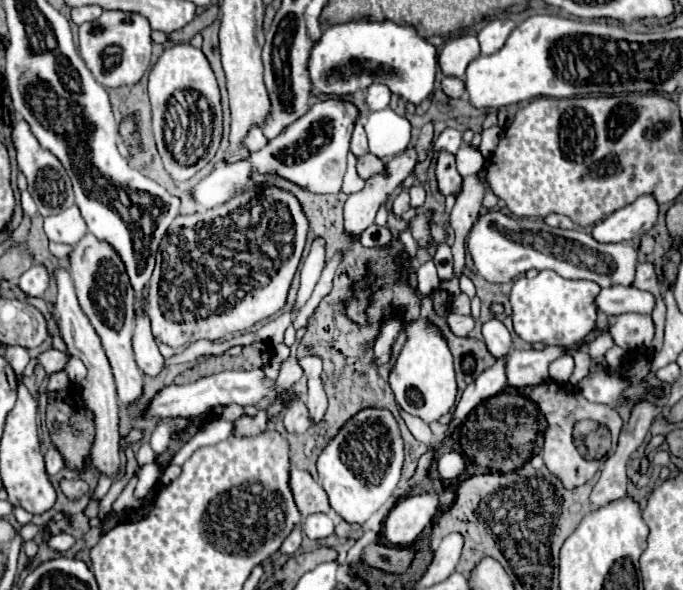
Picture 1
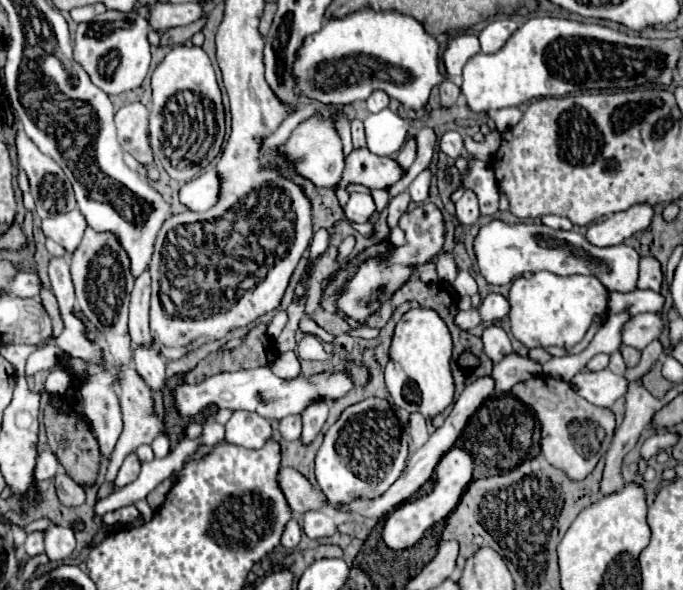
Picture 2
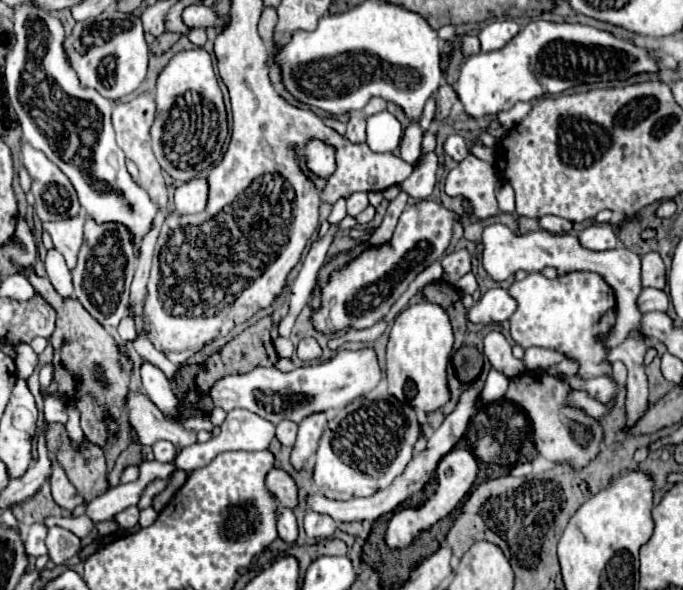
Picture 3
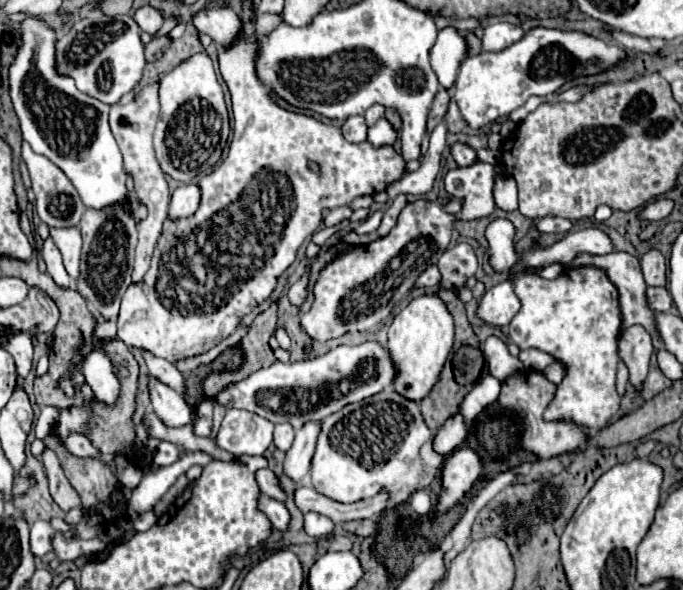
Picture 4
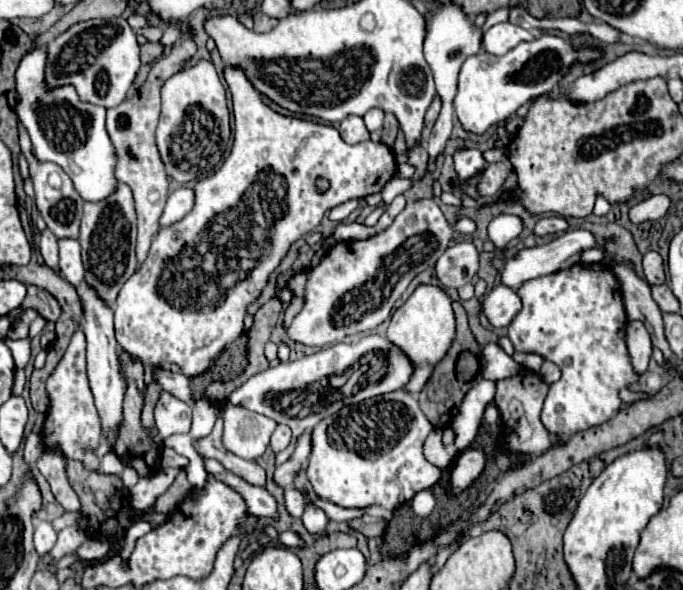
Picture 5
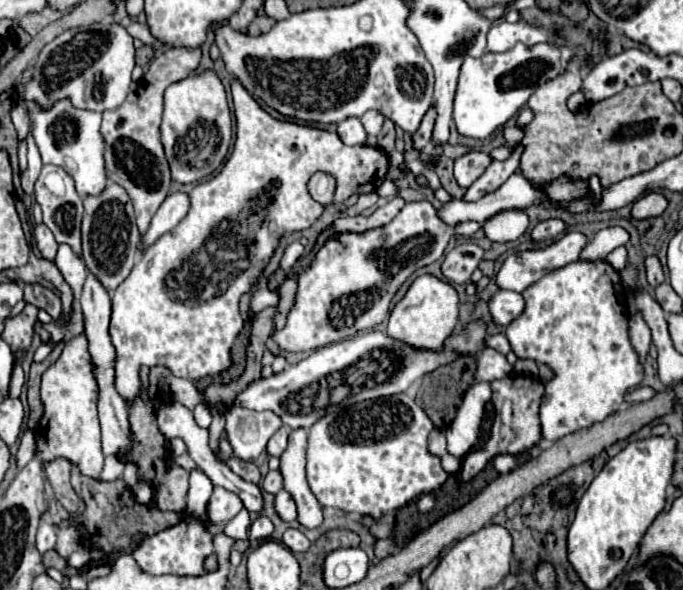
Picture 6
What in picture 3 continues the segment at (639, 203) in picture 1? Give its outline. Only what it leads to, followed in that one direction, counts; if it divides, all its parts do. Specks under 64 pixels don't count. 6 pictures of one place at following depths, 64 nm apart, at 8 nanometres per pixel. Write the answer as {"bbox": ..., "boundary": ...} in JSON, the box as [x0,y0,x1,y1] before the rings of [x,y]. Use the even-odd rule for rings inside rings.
{"bbox":[576,224,620,250],"boundary":[[[594,224],[594,226],[588,226],[586,230],[582,230],[576,238],[580,242],[582,248],[588,248],[588,250],[612,250],[616,248],[620,242],[618,242],[618,236],[616,236],[616,228],[618,224]]]}

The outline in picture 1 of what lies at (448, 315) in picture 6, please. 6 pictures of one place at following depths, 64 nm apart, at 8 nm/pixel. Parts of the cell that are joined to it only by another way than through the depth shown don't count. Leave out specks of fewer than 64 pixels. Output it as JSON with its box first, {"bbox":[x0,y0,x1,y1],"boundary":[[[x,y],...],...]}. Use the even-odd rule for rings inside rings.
{"bbox":[388,320,456,422],"boundary":[[[414,320],[404,324],[406,342],[394,362],[394,368],[388,376],[390,390],[396,396],[400,408],[408,414],[420,416],[424,422],[436,422],[440,416],[450,412],[456,400],[456,378],[452,366],[452,354],[446,338],[434,322]]]}

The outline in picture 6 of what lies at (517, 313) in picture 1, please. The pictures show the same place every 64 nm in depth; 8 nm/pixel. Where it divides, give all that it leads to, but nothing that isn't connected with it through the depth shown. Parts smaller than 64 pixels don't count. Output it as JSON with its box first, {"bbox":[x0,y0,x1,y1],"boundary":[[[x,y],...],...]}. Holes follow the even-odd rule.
{"bbox":[506,262,644,442],"boundary":[[[570,262],[540,278],[534,286],[526,288],[522,296],[526,300],[526,308],[506,328],[506,338],[518,358],[542,362],[554,372],[554,378],[544,386],[546,390],[540,404],[540,426],[542,438],[556,442],[566,434],[588,428],[594,422],[602,422],[606,416],[614,414],[624,402],[624,394],[642,382],[644,366],[640,364],[638,352],[632,348],[628,338],[628,308],[622,304],[620,274],[608,262]]]}

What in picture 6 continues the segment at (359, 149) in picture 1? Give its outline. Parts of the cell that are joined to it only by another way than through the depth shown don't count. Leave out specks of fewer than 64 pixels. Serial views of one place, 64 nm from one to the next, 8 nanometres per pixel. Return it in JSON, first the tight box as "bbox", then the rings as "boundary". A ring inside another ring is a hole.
{"bbox":[336,118,366,146],"boundary":[[[346,118],[344,122],[338,124],[336,134],[340,136],[340,140],[346,146],[356,146],[356,144],[364,144],[366,142],[366,130],[364,130],[360,118]]]}

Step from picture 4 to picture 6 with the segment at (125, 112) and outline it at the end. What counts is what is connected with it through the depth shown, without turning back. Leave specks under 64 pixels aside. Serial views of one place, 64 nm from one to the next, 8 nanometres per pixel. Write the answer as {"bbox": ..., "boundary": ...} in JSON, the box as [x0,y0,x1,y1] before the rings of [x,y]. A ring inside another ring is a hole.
{"bbox":[102,48,202,234],"boundary":[[[168,48],[164,54],[156,56],[144,74],[138,90],[132,92],[124,104],[112,112],[102,114],[102,138],[106,142],[106,178],[120,184],[132,198],[136,210],[136,222],[144,234],[158,206],[166,200],[170,192],[170,168],[164,156],[164,146],[160,140],[160,120],[164,108],[164,90],[194,74],[202,58],[202,52],[186,48]]]}

